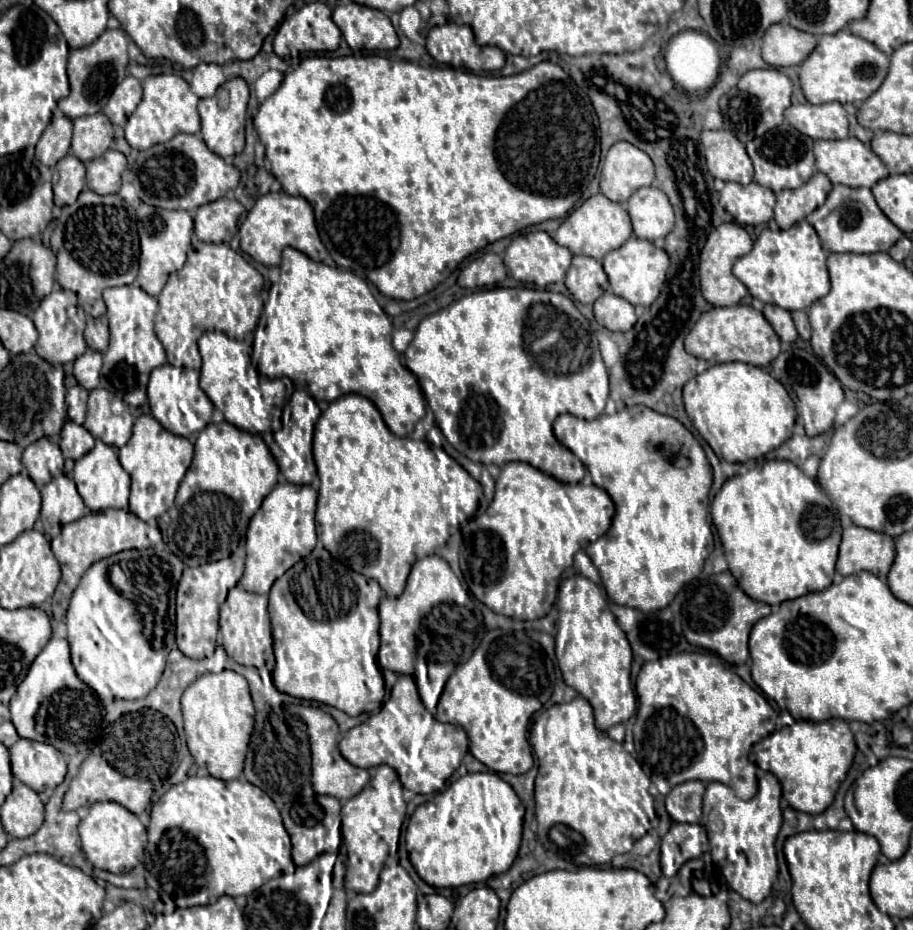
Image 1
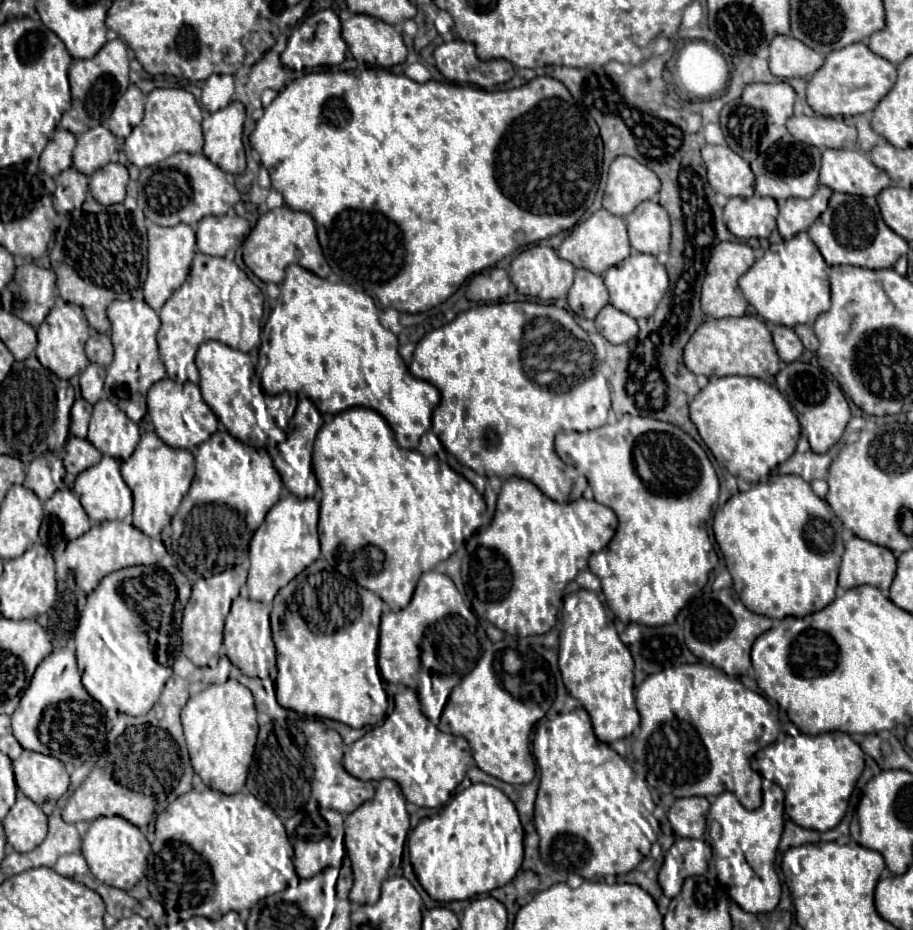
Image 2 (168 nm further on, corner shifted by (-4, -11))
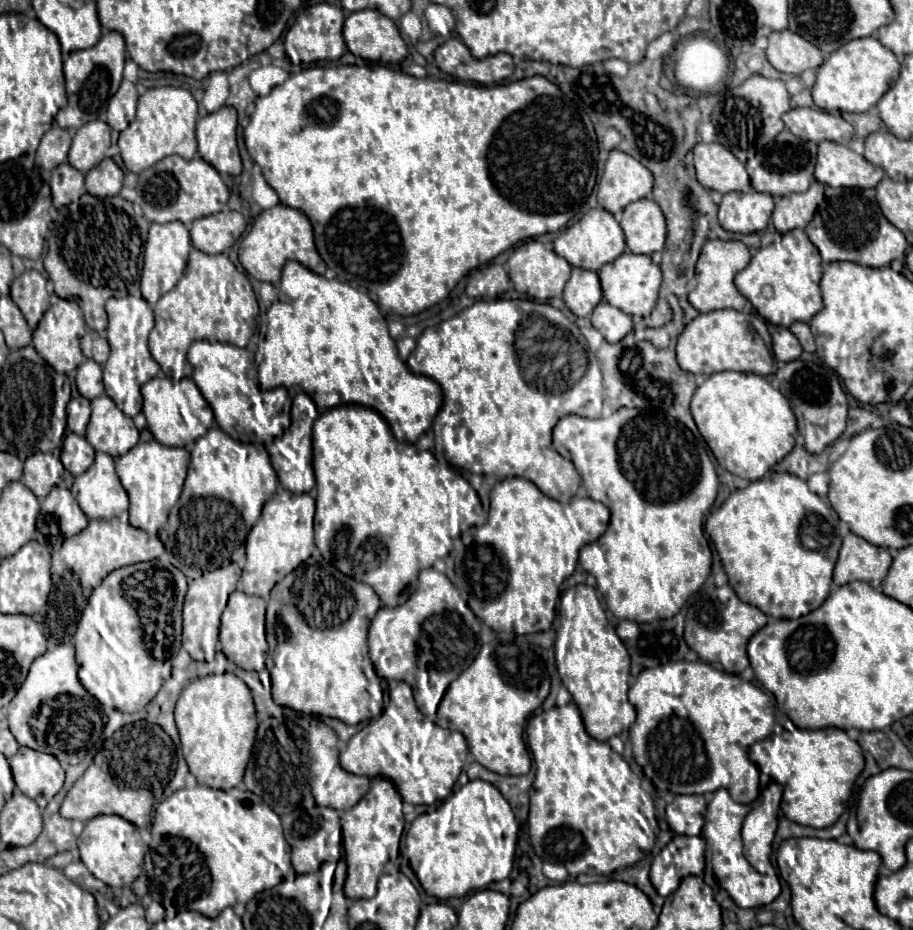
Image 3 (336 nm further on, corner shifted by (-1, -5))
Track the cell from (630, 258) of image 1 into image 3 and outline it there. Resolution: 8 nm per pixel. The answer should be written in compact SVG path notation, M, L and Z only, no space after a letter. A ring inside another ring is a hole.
M624 252L614 262L604 264L598 270L598 276L600 276L600 284L602 284L602 292L604 292L606 302L610 302L612 306L624 310L626 314L630 314L630 316L648 316L652 312L652 308L656 306L658 290L660 290L660 284L662 284L662 272L652 262L650 256Z

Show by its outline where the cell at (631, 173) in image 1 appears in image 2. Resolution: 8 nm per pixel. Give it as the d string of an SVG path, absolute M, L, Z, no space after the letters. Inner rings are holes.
M617 156L609 166L603 208L615 216L627 216L637 204L653 200L659 186L661 182L653 170L631 156Z

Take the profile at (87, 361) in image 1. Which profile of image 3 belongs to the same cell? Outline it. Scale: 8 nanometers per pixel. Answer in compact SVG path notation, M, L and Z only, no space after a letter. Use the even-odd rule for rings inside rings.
M86 360L84 364L80 364L78 374L76 374L76 388L88 400L102 396L104 394L102 366L98 362L92 362L92 360Z

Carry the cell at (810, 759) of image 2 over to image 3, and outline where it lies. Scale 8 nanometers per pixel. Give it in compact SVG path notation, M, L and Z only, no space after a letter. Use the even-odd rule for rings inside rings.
M797 728L793 732L785 730L782 734L774 734L766 740L756 742L750 748L750 760L760 768L760 772L768 774L778 784L784 786L782 812L786 814L786 818L792 820L792 822L804 824L804 826L812 826L812 828L828 828L838 820L838 816L844 812L846 802L852 794L852 784L864 768L862 748L858 746L858 742L854 742L840 728L822 728L818 730Z

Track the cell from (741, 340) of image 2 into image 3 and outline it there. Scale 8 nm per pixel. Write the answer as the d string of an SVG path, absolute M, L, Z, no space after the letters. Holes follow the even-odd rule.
M714 310L694 318L678 336L676 358L682 370L692 374L716 374L724 370L754 372L768 376L774 372L774 356L768 344L766 322L758 314L738 310Z

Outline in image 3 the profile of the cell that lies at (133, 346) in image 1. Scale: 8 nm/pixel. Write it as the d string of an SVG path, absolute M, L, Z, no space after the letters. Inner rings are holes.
M136 296L110 298L106 302L106 312L108 312L108 344L110 344L110 358L104 364L106 394L116 402L116 406L120 406L120 410L124 410L124 414L136 416L142 410L142 394L140 394L142 384L160 372L158 362L152 358L148 350L148 334L154 328L154 312L144 298Z

